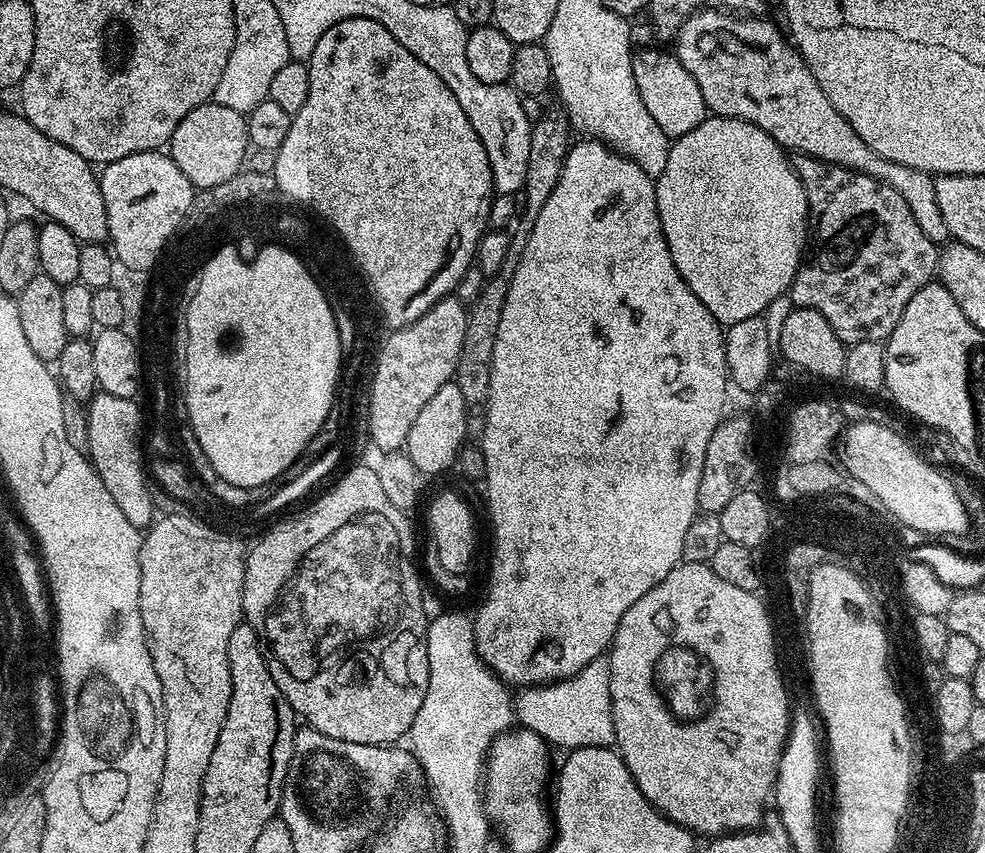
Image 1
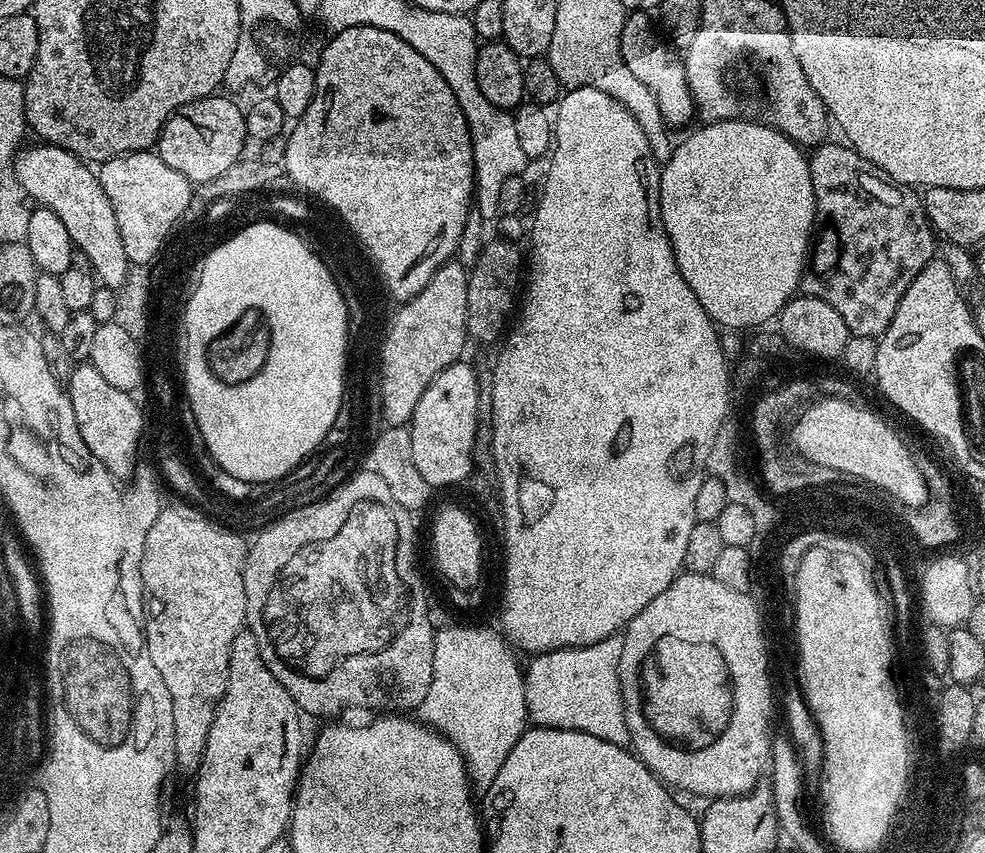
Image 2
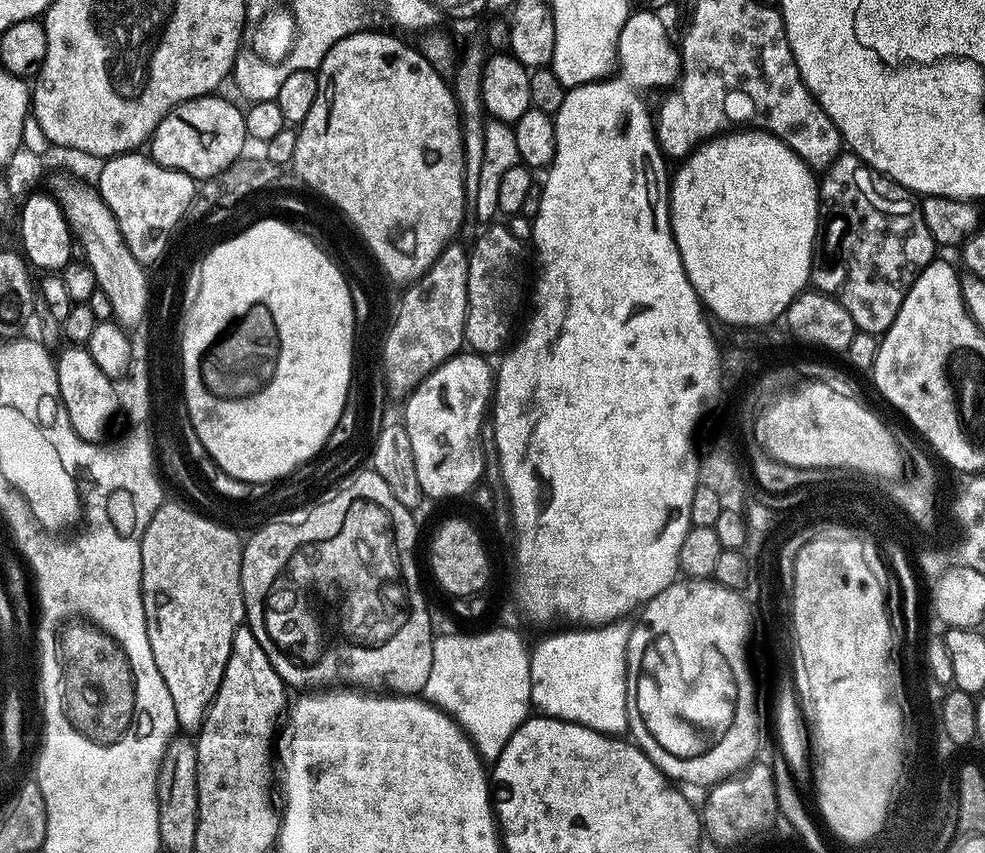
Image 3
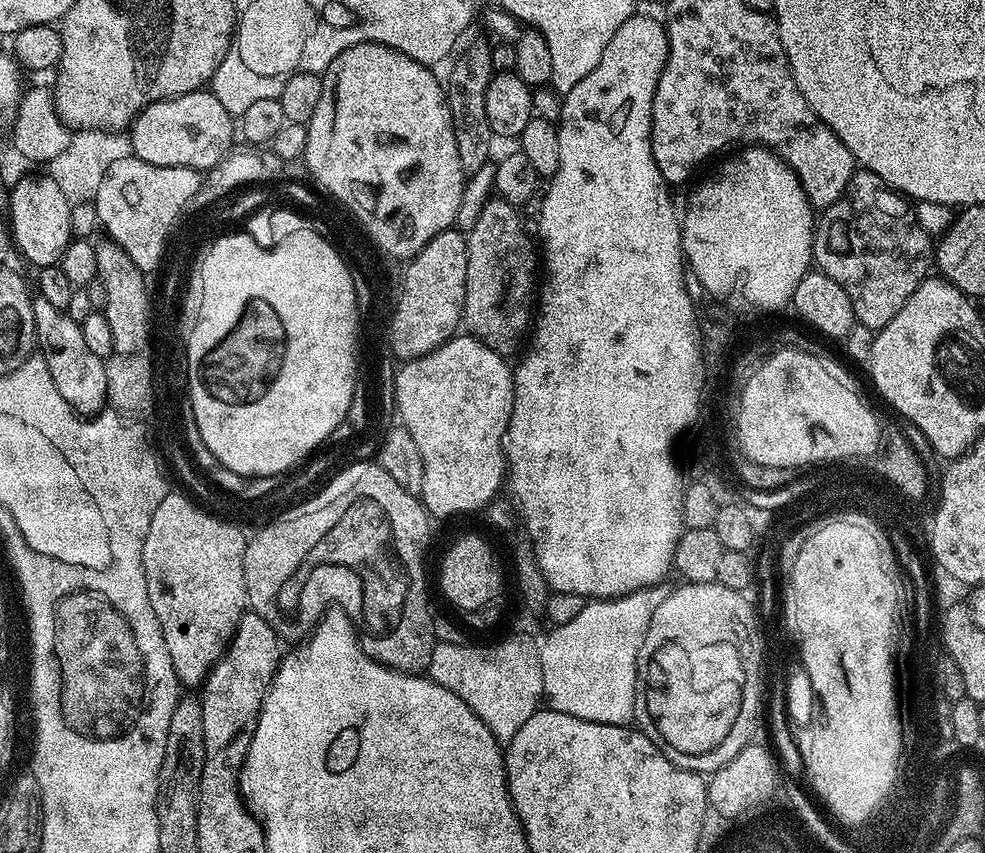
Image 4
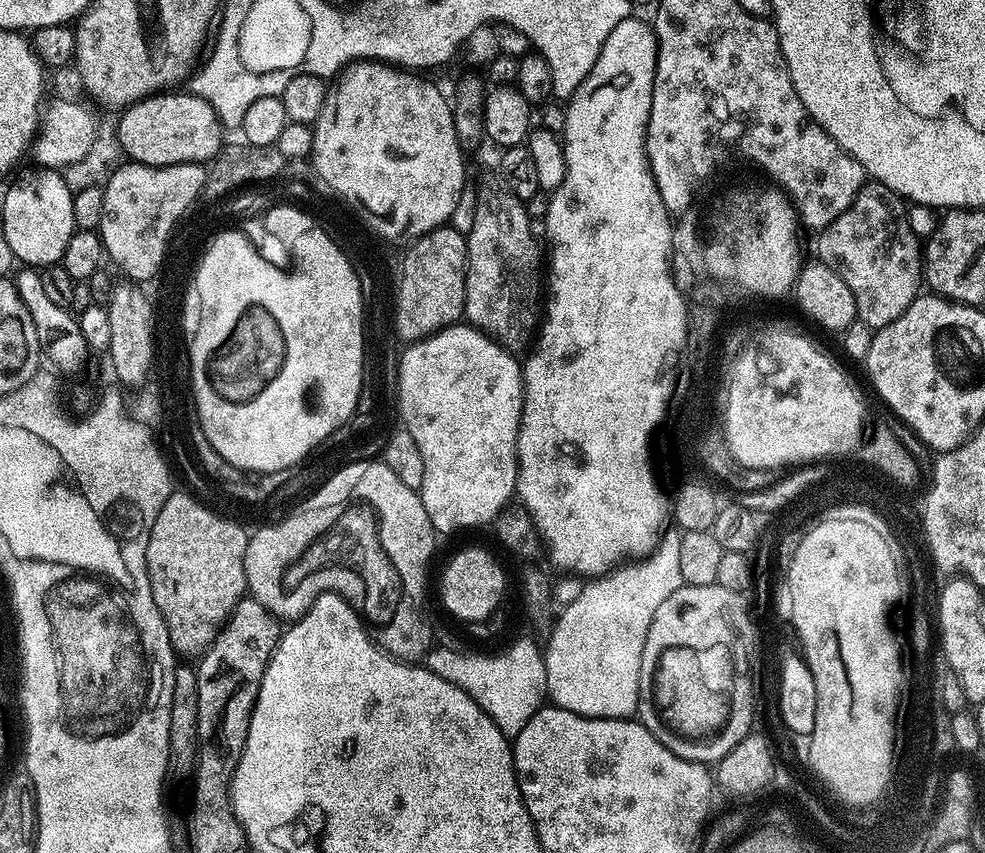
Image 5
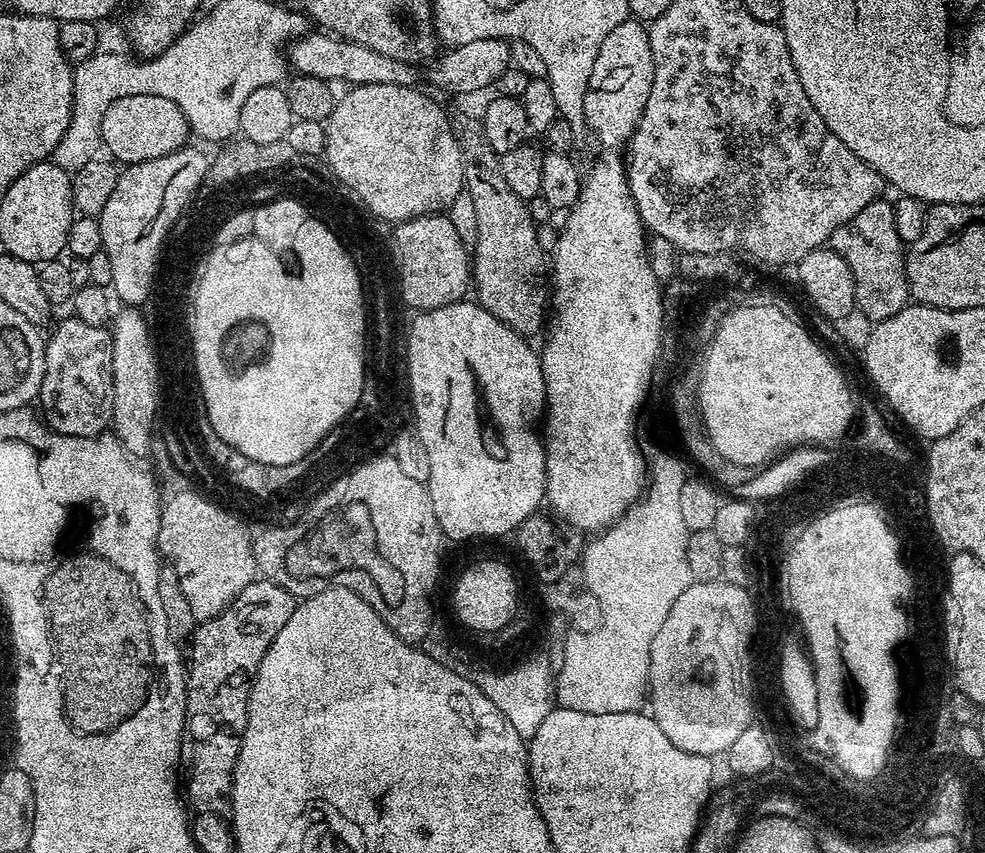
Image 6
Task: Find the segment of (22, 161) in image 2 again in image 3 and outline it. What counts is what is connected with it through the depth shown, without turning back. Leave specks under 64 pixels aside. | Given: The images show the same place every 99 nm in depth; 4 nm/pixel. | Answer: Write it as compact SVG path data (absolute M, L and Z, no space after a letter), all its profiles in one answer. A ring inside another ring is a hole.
M82 186L78 188L68 197L63 197L64 217L68 220L68 226L79 247L80 244L84 247L82 256L90 266L90 270L94 270L97 289L104 292L106 298L110 298L112 315L116 323L125 330L131 330L136 322L142 322L149 315L147 313L148 298L150 299L149 273L145 265L140 264L138 258L134 258L134 254L130 254L130 246L126 246L122 230L118 230L118 222L110 206L106 206L106 202L100 197L99 191L87 190Z

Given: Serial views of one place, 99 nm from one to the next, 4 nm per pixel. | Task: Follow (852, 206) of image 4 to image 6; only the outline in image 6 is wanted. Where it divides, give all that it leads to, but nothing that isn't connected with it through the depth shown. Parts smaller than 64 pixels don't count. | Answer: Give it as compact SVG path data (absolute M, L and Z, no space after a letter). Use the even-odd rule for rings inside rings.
M887 199L870 202L866 210L854 214L850 222L834 230L830 247L850 266L856 291L856 308L873 322L894 318L910 303L908 275L904 269L906 245L898 238L898 226L894 226L894 210Z

